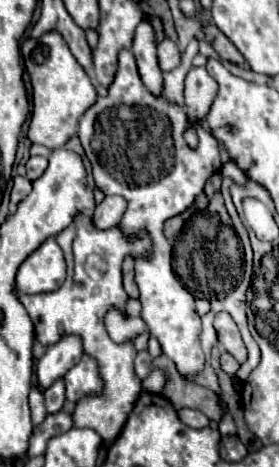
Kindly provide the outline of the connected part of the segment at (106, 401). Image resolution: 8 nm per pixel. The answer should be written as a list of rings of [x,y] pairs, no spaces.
[[[86,215],[78,217],[80,219],[76,219],[72,227],[66,227],[60,235],[56,235],[56,241],[62,245],[68,259],[72,255],[74,241],[74,279],[72,275],[68,275],[64,285],[52,293],[24,295],[16,290],[16,295],[36,327],[36,339],[40,343],[50,345],[64,335],[80,335],[84,341],[84,351],[100,363],[100,373],[104,379],[102,397],[86,397],[78,401],[72,421],[76,429],[94,429],[96,433],[100,433],[102,441],[112,441],[118,437],[122,425],[126,423],[126,417],[132,411],[142,387],[132,367],[132,361],[136,357],[134,343],[114,343],[104,329],[104,313],[108,313],[108,309],[126,311],[128,295],[122,287],[122,261],[126,257],[150,257],[152,241],[144,231],[136,233],[136,237],[124,237],[124,233],[120,233],[120,227],[102,231],[96,229],[96,225],[92,225]]]

